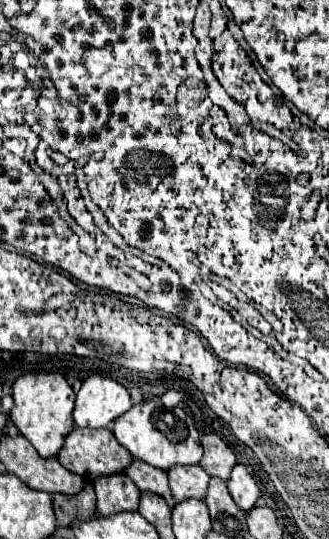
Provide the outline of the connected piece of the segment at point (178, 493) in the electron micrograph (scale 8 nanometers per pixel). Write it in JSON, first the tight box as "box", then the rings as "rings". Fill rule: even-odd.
{"box":[167,465,209,503],"rings":[[[185,465],[185,467],[171,467],[167,471],[169,485],[173,491],[173,499],[177,503],[187,499],[205,499],[209,475],[199,465]]]}

